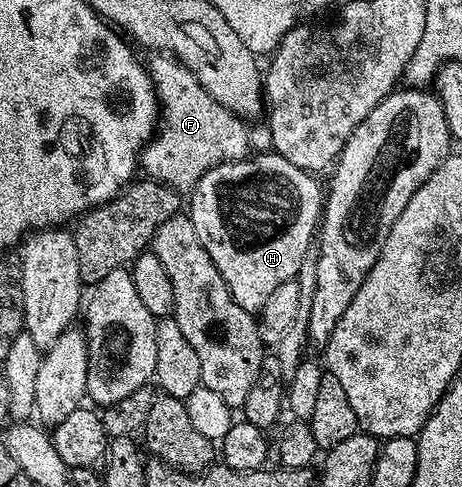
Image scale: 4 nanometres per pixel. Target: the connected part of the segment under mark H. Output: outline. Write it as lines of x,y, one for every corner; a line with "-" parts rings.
254,152
244,161
211,167
188,194
187,215
195,227
195,235
199,235
203,251
211,255
211,263
215,263
223,283
227,283
227,291
231,291
243,311
260,313
267,298
283,283
294,280
303,267
303,259
310,256
323,216
323,189
317,186
317,181
314,174
303,172
295,163
287,163
278,153

